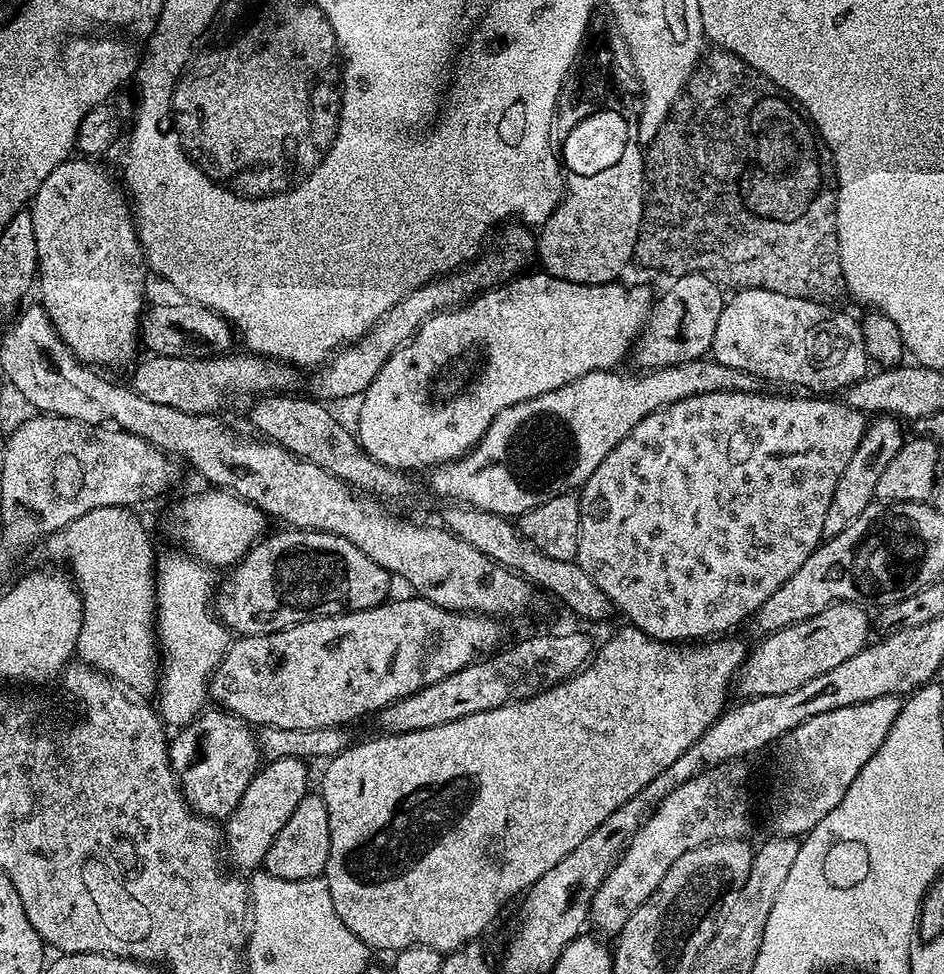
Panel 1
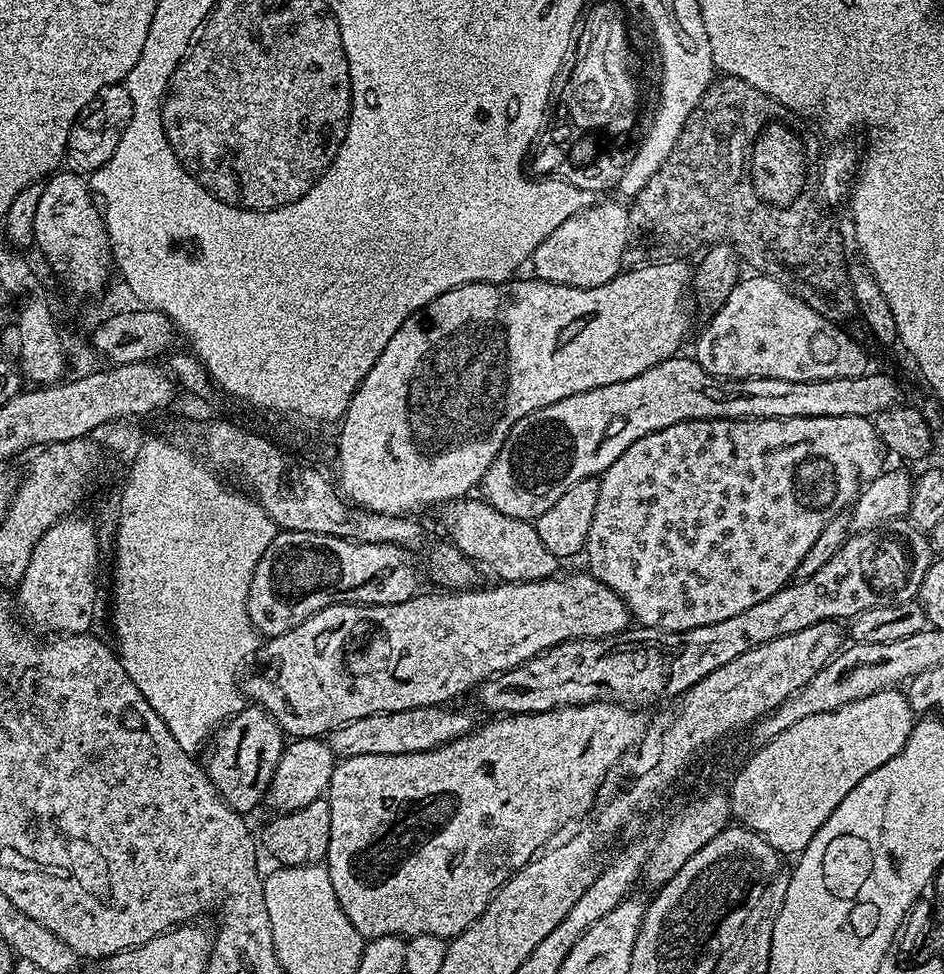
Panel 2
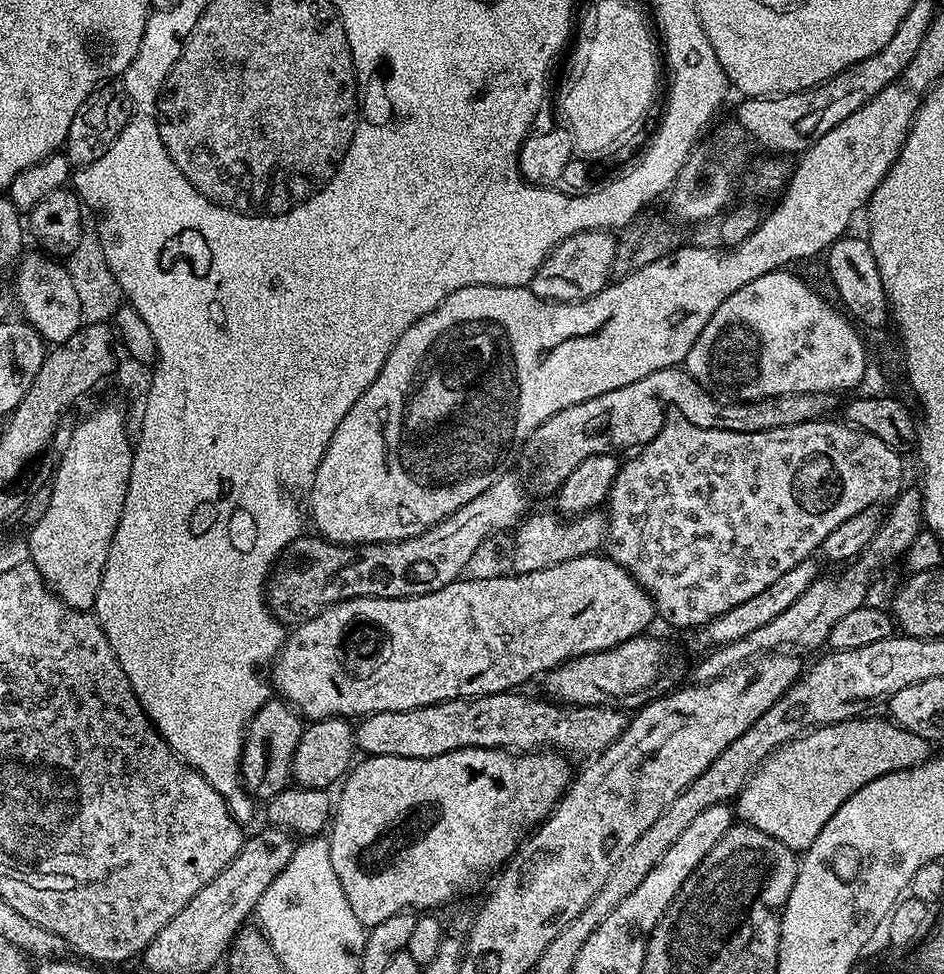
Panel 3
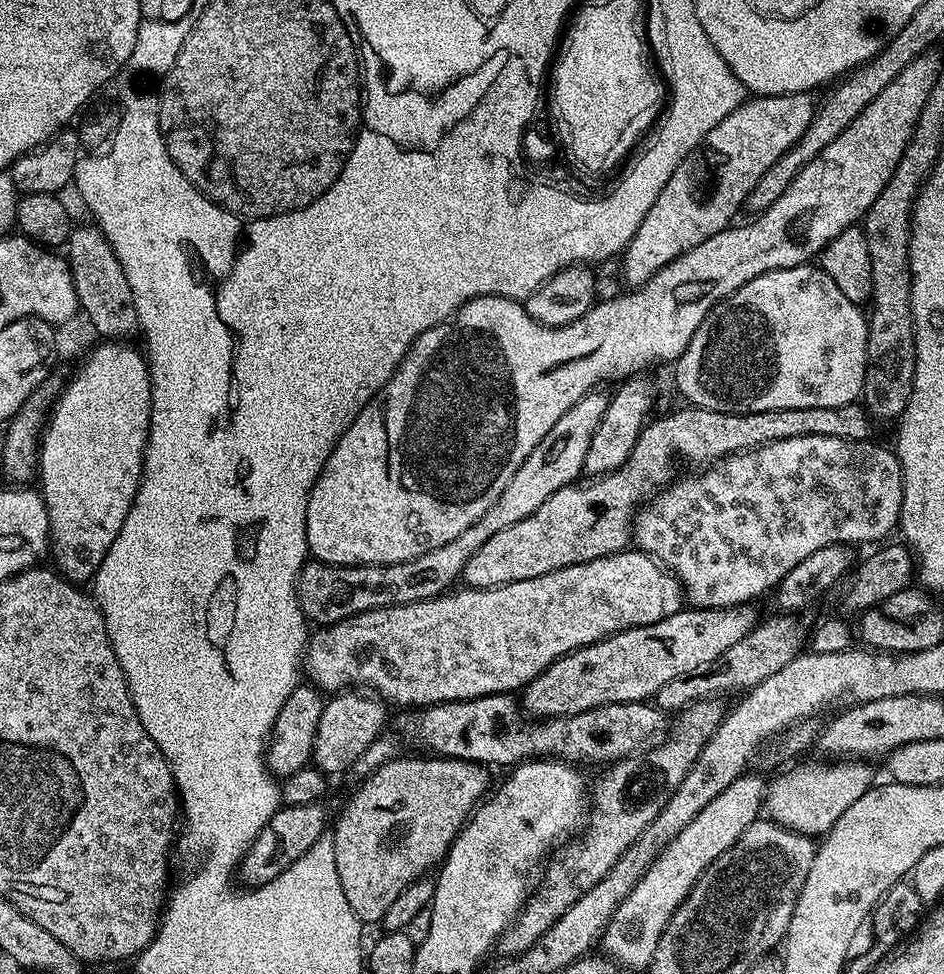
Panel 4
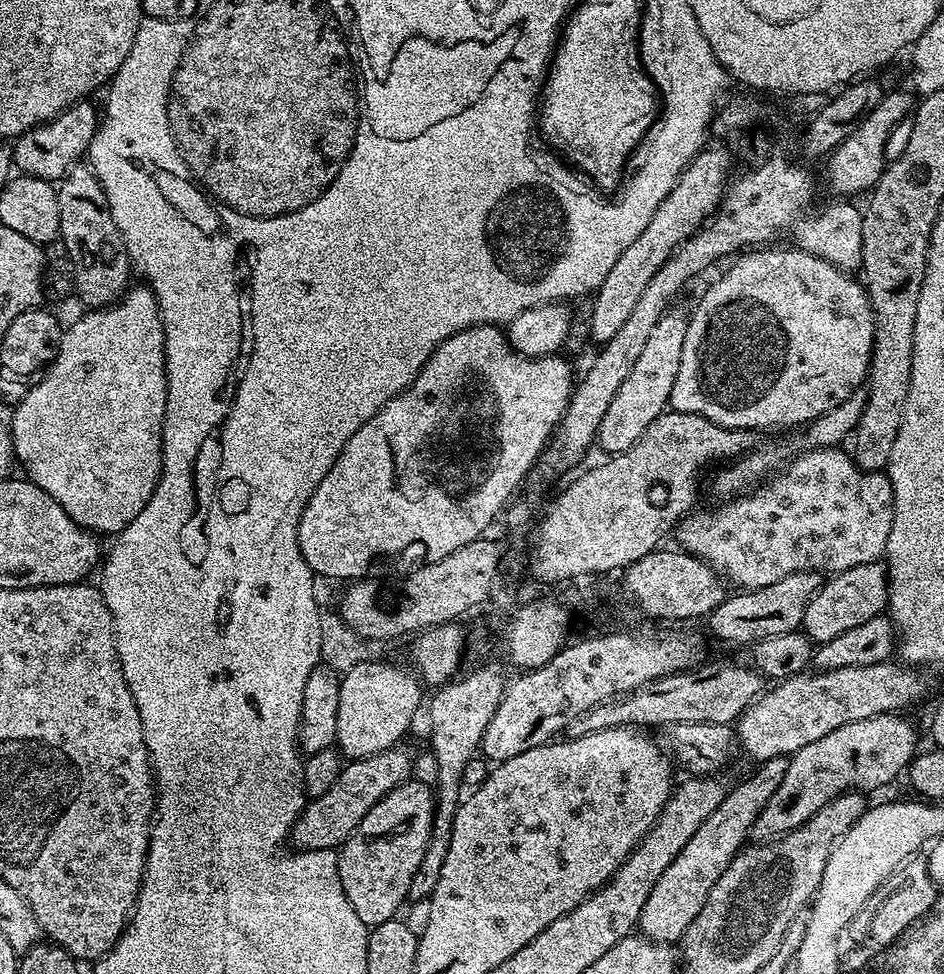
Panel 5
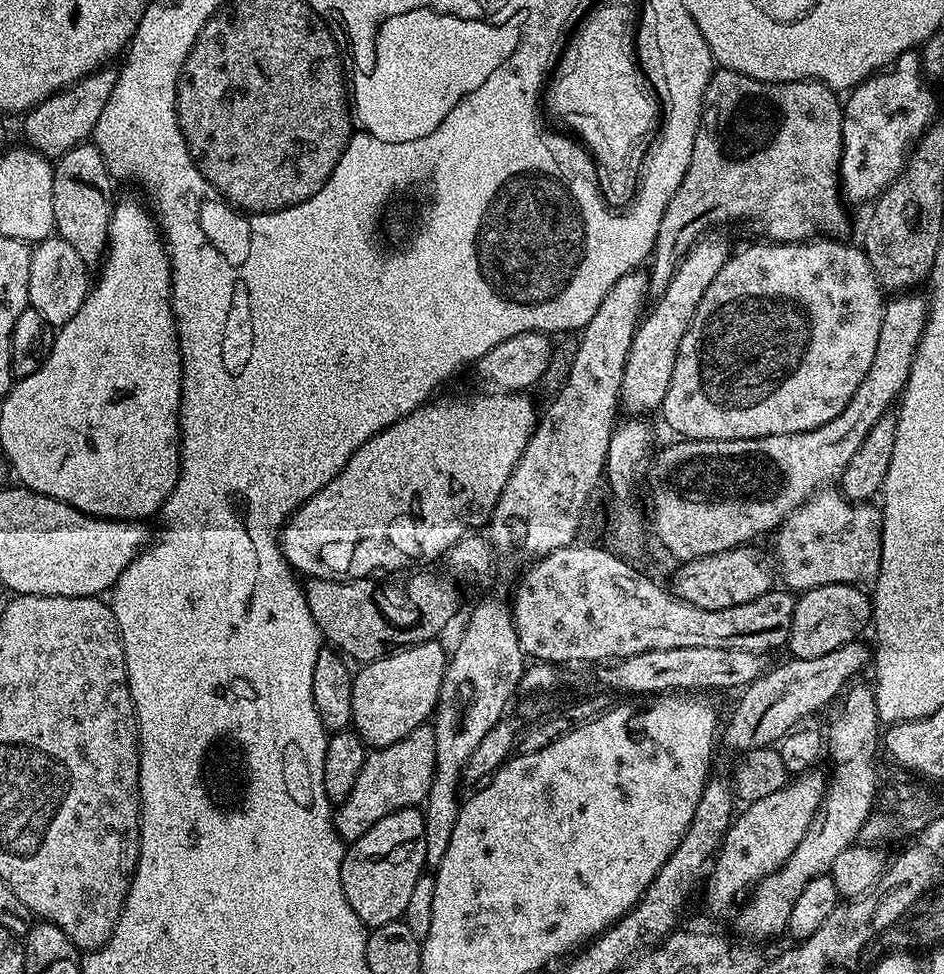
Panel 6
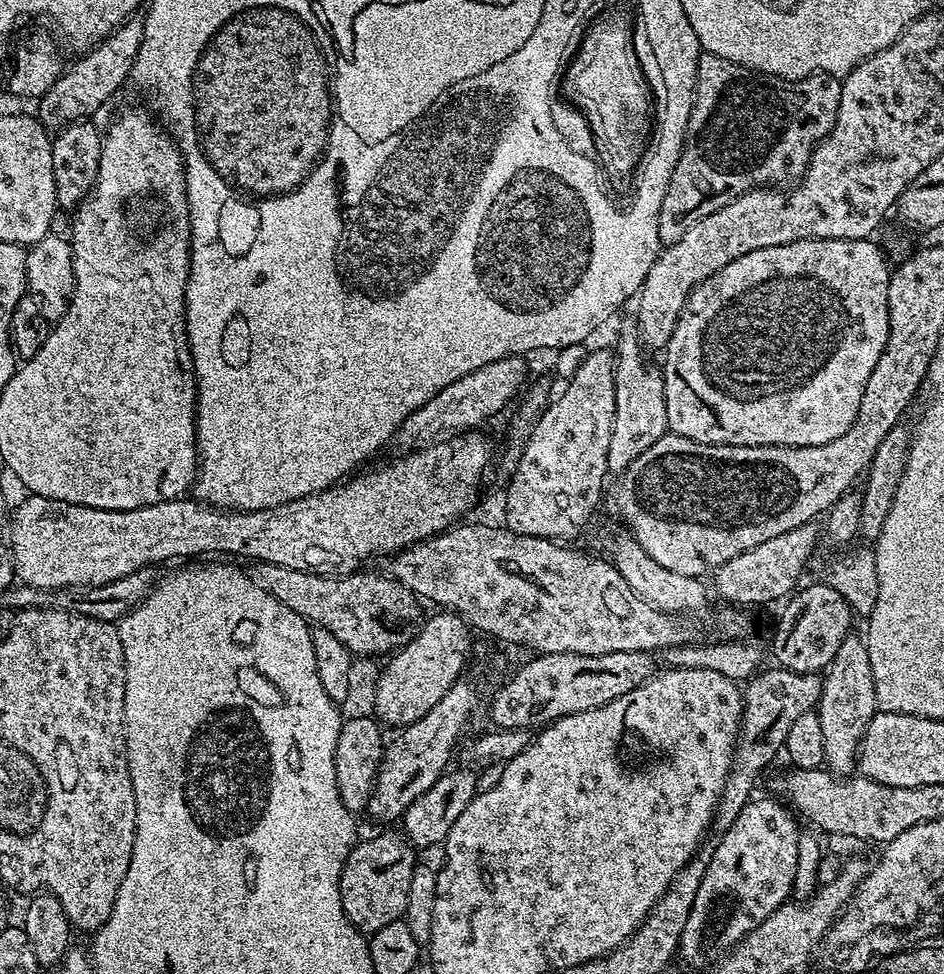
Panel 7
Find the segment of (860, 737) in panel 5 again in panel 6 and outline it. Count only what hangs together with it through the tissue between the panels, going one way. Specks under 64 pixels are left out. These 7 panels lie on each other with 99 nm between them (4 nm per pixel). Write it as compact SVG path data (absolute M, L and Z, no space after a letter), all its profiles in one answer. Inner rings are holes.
M812 774L797 775L782 790L774 790L774 794L766 798L751 801L745 807L748 809L733 819L706 876L708 893L704 900L708 903L710 915L726 915L728 907L736 899L739 901L762 878L774 874L788 861L790 854L798 850L798 842L802 842L810 822L816 817L826 791L825 781L815 780L810 775Z

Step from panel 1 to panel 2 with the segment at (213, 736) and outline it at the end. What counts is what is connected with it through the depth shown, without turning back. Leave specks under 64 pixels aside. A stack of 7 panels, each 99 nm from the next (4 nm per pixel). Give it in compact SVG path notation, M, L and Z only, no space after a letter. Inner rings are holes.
M245 706L237 716L231 716L225 720L214 733L216 740L216 749L208 756L206 760L206 771L208 778L215 788L224 797L225 802L230 805L235 812L249 814L255 810L265 799L268 783L272 780L274 770L282 758L286 747L285 733L280 731L276 724L276 719L272 717L267 710L259 706Z

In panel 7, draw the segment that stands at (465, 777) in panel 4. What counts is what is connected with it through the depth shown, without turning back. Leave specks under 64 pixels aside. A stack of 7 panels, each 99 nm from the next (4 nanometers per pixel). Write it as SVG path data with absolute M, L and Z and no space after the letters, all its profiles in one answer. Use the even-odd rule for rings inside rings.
M384 830L381 836L361 839L352 849L340 879L342 910L359 932L371 934L401 919L406 910L406 894L410 890L410 874L418 862L417 853L403 835Z

